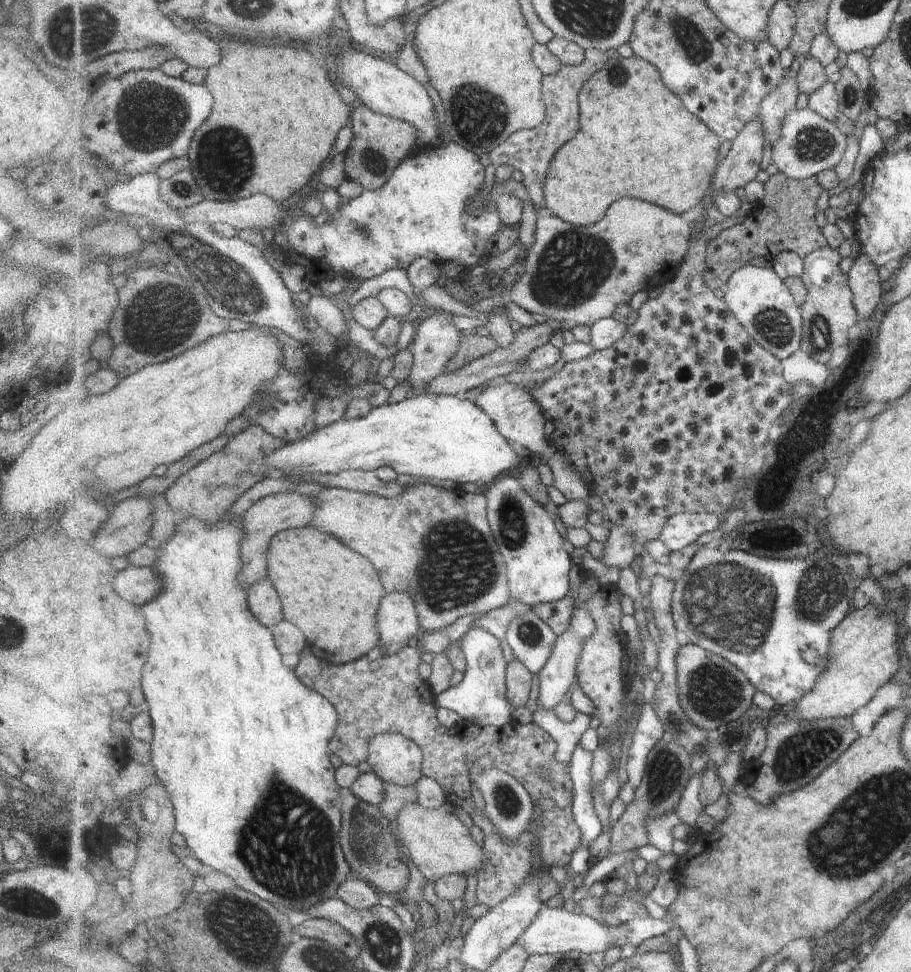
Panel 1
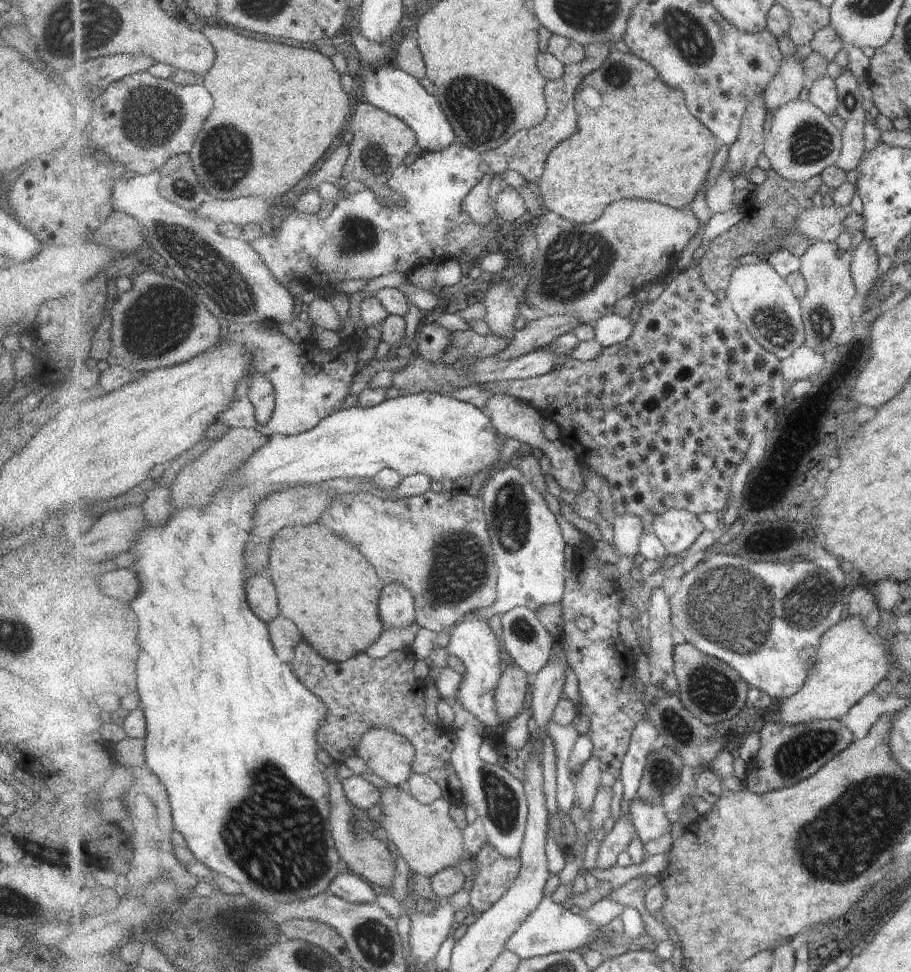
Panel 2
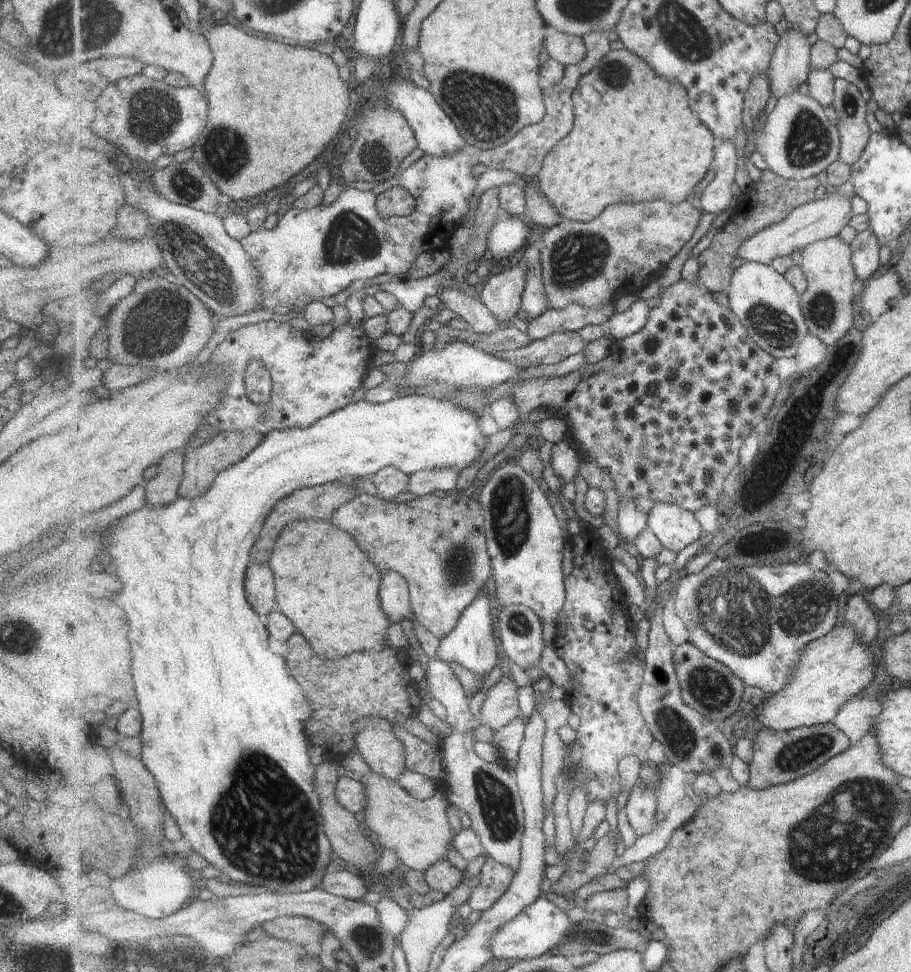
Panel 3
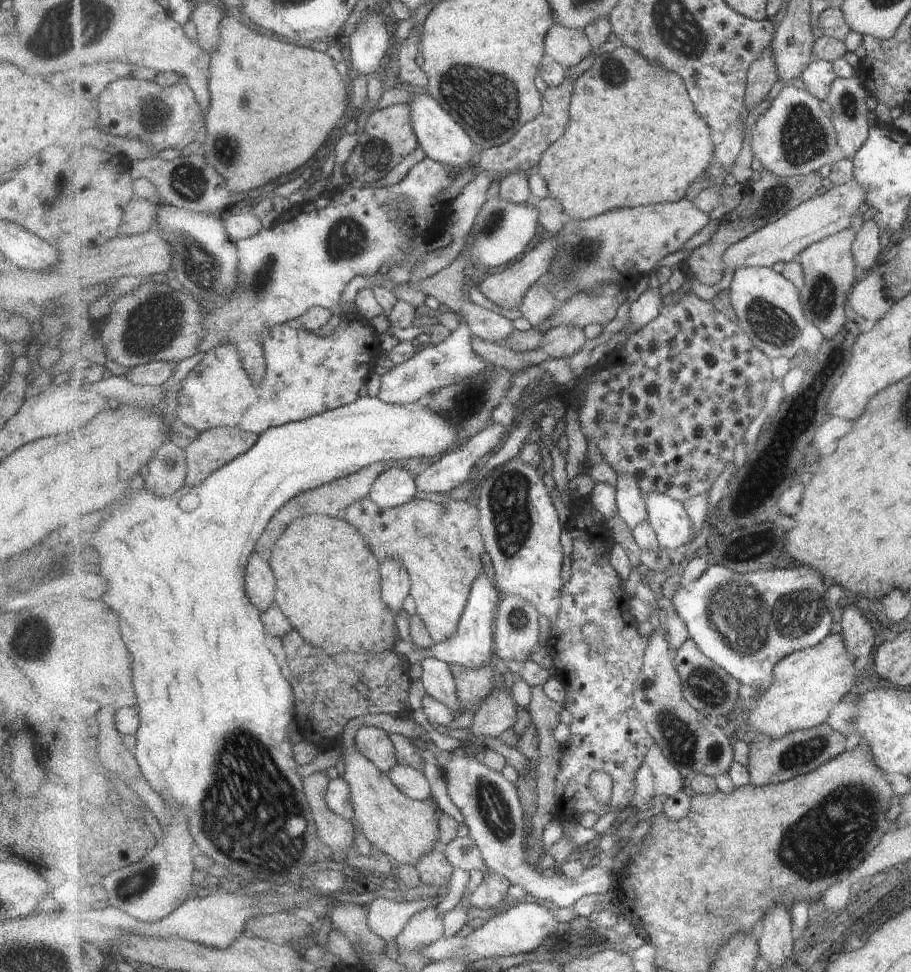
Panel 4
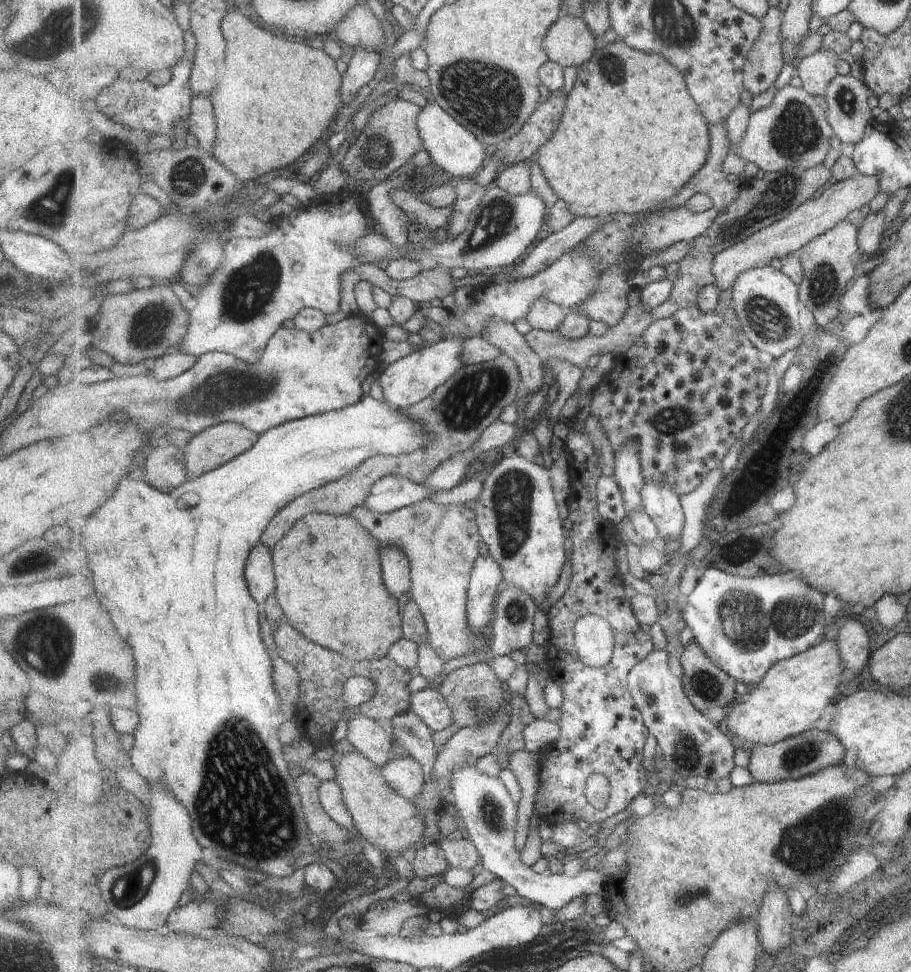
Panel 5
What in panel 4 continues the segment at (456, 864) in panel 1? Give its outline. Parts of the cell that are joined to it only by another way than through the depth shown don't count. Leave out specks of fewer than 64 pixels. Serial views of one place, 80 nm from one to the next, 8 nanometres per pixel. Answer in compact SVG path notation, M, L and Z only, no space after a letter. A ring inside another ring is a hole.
M359 750L350 758L345 758L344 777L350 782L352 788L352 801L355 805L355 812L358 816L361 832L378 850L389 854L399 865L411 865L417 867L418 864L428 857L435 850L441 850L441 828L439 828L439 819L443 814L435 799L424 801L414 801L411 797L404 795L395 783L390 779L387 773L377 768L365 755Z

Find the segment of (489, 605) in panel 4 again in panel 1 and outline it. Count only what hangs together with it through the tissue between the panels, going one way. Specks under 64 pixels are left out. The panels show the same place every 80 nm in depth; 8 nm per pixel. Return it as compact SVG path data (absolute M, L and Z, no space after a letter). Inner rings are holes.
M467 623L459 626L455 632L466 654L468 667L461 684L436 695L437 705L454 710L465 721L493 725L502 729L511 728L515 723L513 712L516 708L508 697L506 683L508 662L505 662L505 656L501 650L501 640L489 634L487 630L475 628Z

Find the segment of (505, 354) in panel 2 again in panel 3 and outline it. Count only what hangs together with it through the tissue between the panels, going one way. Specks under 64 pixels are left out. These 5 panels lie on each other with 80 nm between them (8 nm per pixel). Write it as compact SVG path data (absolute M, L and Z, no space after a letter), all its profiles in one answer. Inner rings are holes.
M571 303L569 307L556 311L547 309L541 316L529 321L525 331L532 341L546 339L555 333L578 331L589 324L606 324L616 313L614 303L602 309L588 309L582 304Z

